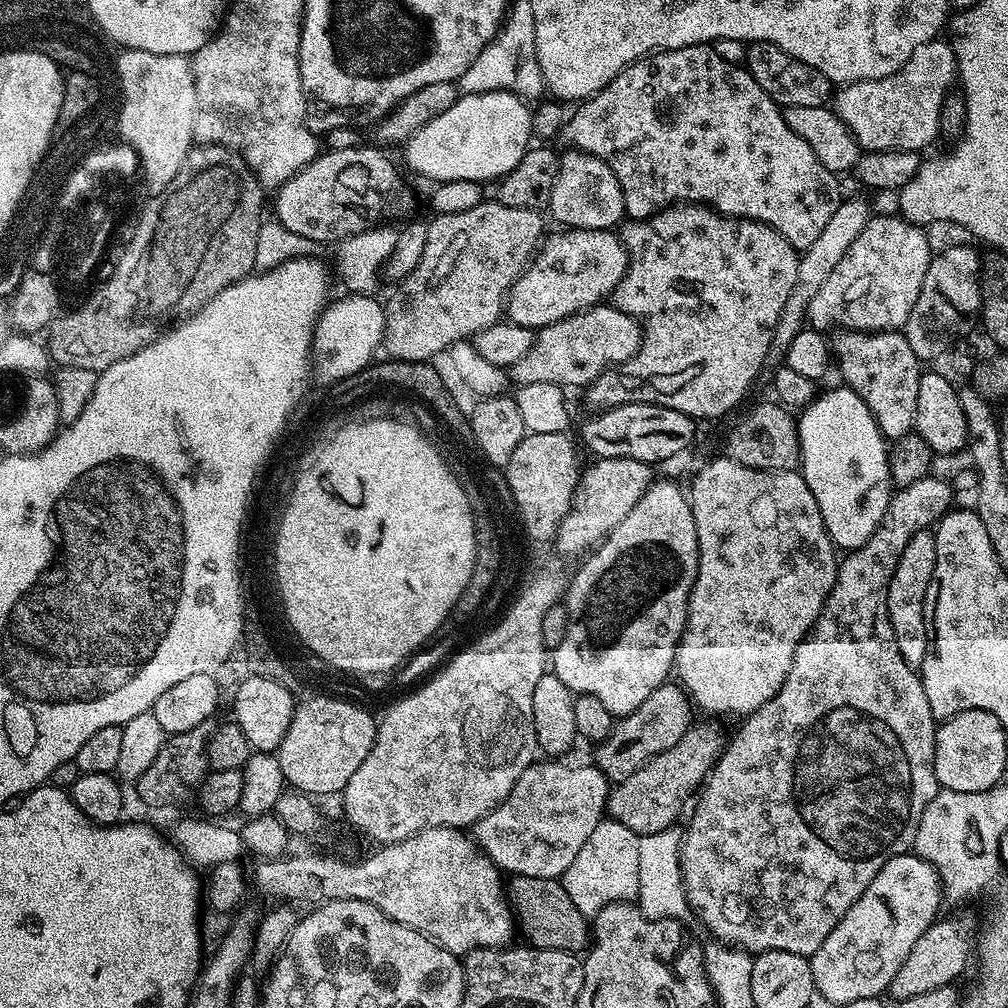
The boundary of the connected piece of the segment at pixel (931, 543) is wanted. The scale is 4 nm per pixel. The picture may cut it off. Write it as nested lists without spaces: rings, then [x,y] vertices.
[[[935,531],[919,532],[906,542],[906,550],[902,550],[902,558],[898,558],[898,566],[894,566],[894,574],[888,583],[886,606],[890,614],[890,626],[894,626],[894,638],[898,638],[898,650],[902,650],[902,658],[911,668],[919,669],[926,658],[926,590],[930,586],[930,578],[934,574],[934,558],[936,557]]]

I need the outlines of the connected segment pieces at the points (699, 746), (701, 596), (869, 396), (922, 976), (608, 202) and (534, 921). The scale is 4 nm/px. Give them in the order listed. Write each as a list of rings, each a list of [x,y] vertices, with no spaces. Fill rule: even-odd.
[[[693,723],[686,730],[686,734],[678,738],[678,746],[670,746],[670,750],[650,758],[646,766],[634,770],[630,778],[615,785],[608,793],[607,815],[622,822],[622,826],[634,830],[639,837],[673,827],[688,795],[692,791],[695,793],[708,779],[709,772],[724,750],[726,736],[720,733],[720,728],[716,725],[719,723],[708,723],[712,724]]]
[[[723,454],[717,455],[717,460],[712,460],[709,464],[704,464],[696,472],[696,477],[692,480],[692,492],[690,488],[690,499],[692,501],[692,513],[694,514],[694,526],[698,530],[698,574],[696,581],[692,587],[692,593],[688,599],[688,617],[684,623],[684,633],[680,636],[680,640],[676,643],[676,662],[674,665],[674,676],[681,688],[688,693],[688,699],[692,701],[697,709],[700,708],[704,712],[709,712],[709,717],[720,718],[716,716],[740,716],[739,718],[747,718],[752,712],[757,712],[766,702],[770,702],[770,698],[774,698],[774,694],[778,694],[778,690],[782,686],[782,682],[786,682],[786,674],[790,670],[790,666],[794,662],[794,654],[798,650],[798,646],[803,642],[805,636],[811,632],[816,620],[820,616],[820,611],[824,608],[824,604],[828,601],[830,590],[836,581],[836,570],[838,567],[838,549],[832,543],[830,534],[826,530],[826,526],[822,522],[822,514],[818,510],[818,502],[814,502],[814,494],[810,494],[810,486],[806,486],[804,477],[799,471],[791,472],[767,472],[766,470],[758,470],[750,466],[742,466],[738,462],[734,462],[728,456]]]
[[[840,330],[831,337],[830,343],[834,353],[834,364],[838,369],[840,367],[840,376],[847,387],[854,390],[854,394],[858,394],[858,398],[862,398],[862,402],[866,402],[866,406],[870,410],[870,414],[874,414],[874,418],[880,427],[880,433],[884,436],[885,441],[895,442],[909,435],[915,429],[916,415],[918,414],[918,382],[922,375],[922,361],[914,354],[914,350],[910,350],[910,342],[906,342],[903,331],[893,330],[890,332],[850,332]]]
[[[964,916],[961,920],[937,919],[914,942],[906,962],[898,966],[898,974],[890,982],[887,995],[893,1001],[915,998],[918,994],[926,994],[926,990],[938,990],[947,984],[955,985],[956,979],[964,972],[968,964],[968,955],[974,952],[974,937],[978,932],[978,920],[972,916]]]
[[[568,150],[568,153],[560,156],[558,178],[554,178],[554,190],[550,194],[547,211],[552,212],[553,218],[560,223],[557,225],[565,229],[612,230],[626,216],[622,186],[618,186],[618,178],[614,178],[614,170],[610,170],[610,166],[606,166],[606,162],[602,162],[602,158],[598,158],[595,154],[575,150]]]
[[[512,876],[506,884],[507,900],[511,905],[514,913],[515,923],[518,925],[519,931],[524,931],[524,936],[529,945],[534,948],[549,948],[550,950],[566,950],[577,954],[583,953],[590,944],[590,920],[589,917],[582,914],[582,910],[578,910],[578,906],[574,906],[574,902],[570,902],[570,894],[566,894],[563,883],[559,879],[551,880],[550,878],[530,878],[529,876]]]

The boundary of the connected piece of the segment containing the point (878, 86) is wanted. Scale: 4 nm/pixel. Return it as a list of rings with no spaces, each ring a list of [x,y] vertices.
[[[937,38],[918,46],[918,50],[914,50],[894,74],[843,85],[835,93],[834,110],[842,122],[846,122],[864,152],[920,152],[940,136],[938,114],[944,96],[953,87],[957,76],[956,55],[951,43]]]

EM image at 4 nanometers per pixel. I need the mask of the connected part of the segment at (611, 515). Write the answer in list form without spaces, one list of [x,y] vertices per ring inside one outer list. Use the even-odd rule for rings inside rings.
[[[601,456],[591,461],[593,464],[583,469],[580,481],[576,486],[576,493],[572,498],[572,509],[562,518],[556,531],[554,547],[566,555],[572,556],[575,552],[587,553],[596,547],[601,540],[608,537],[634,510],[638,498],[652,485],[654,479],[653,465],[638,462],[638,458],[606,458]]]

